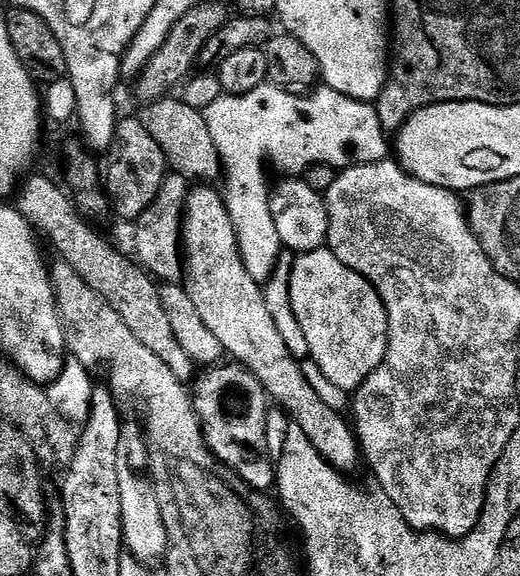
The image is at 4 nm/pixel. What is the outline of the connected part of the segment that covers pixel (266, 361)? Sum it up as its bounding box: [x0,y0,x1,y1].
[182,185,362,473]

